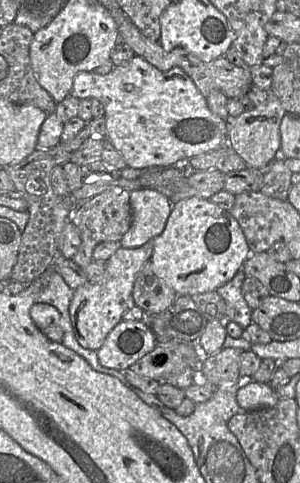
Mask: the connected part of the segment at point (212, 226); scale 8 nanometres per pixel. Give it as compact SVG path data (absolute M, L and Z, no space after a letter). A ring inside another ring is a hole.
M190 197L172 205L164 231L153 240L151 262L154 273L178 295L192 296L217 290L229 282L248 259L250 250L238 222L229 211L209 199Z

